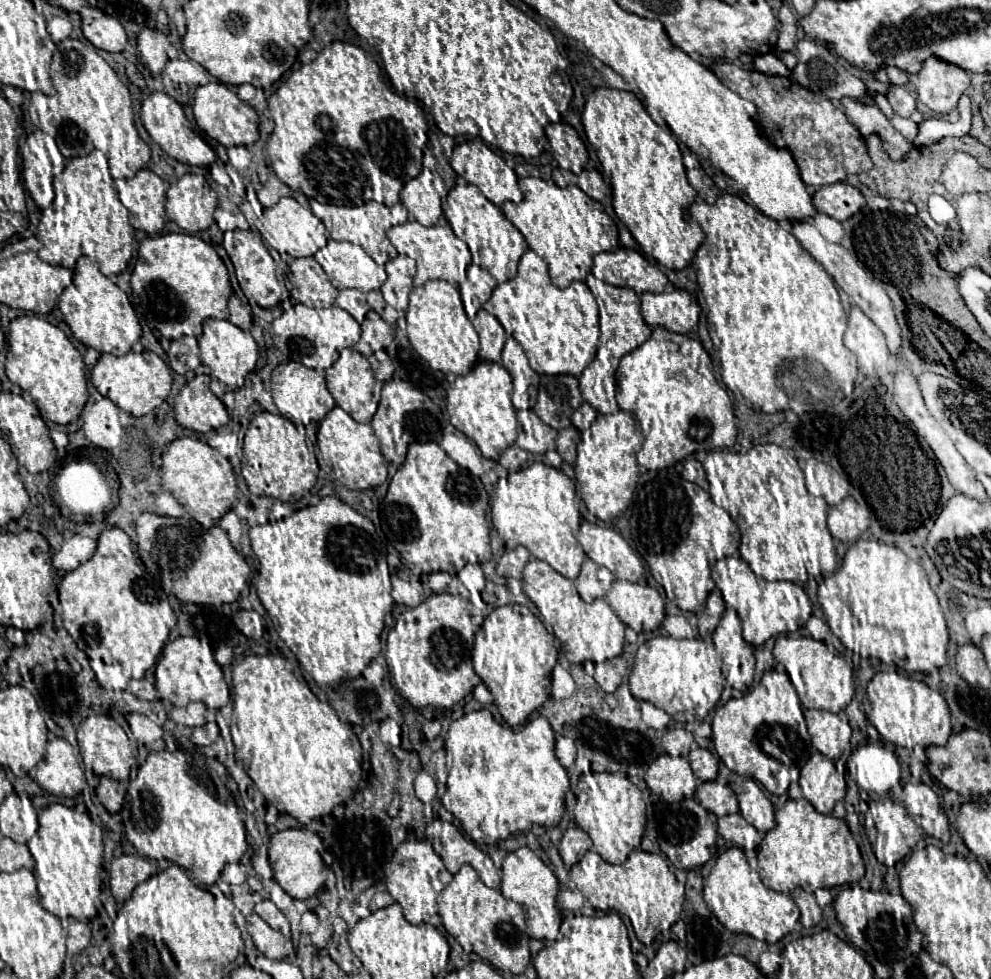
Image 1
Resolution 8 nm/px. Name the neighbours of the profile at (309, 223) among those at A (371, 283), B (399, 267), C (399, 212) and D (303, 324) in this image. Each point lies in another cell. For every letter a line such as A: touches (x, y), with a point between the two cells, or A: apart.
A: touches (323, 247)
B: apart
C: touches (319, 220)
D: apart

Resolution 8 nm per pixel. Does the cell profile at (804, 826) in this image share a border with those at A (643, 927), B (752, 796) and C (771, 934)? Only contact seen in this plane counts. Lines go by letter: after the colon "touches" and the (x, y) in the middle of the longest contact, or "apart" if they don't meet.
A: apart
B: touches (775, 822)
C: touches (771, 888)

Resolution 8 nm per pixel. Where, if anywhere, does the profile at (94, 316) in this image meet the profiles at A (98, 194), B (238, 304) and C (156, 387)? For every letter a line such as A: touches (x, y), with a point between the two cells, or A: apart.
A: touches (98, 265)
B: apart
C: touches (117, 355)

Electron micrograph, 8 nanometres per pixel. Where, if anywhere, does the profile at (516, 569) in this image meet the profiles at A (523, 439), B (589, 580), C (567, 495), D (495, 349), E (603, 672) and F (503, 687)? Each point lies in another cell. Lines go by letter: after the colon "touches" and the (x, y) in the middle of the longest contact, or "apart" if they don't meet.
A: apart
B: apart
C: touches (518, 546)
D: apart
E: apart
F: apart

